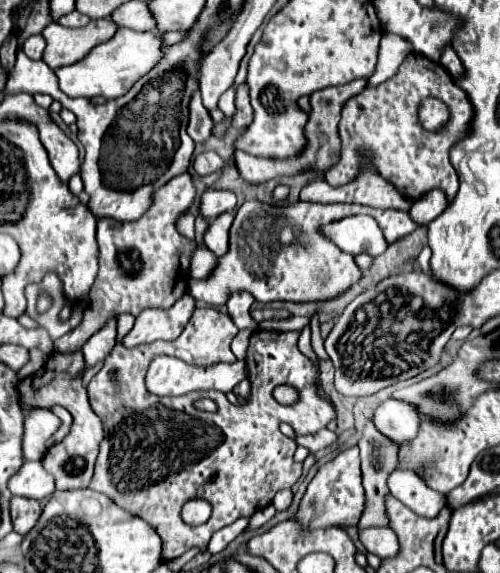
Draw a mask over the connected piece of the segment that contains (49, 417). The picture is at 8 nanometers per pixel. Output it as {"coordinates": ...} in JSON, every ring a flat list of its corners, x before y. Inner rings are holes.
{"coordinates":[[32,409,24,421,24,459,42,459,46,453,46,441,58,431,60,419,50,409]]}

